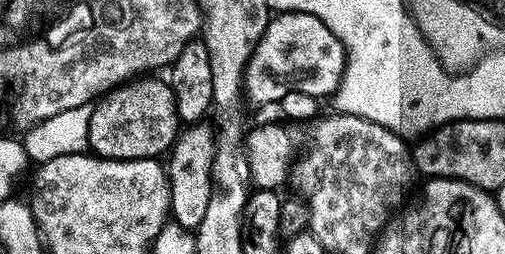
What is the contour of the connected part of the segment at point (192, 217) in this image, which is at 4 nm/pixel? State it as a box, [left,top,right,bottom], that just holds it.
[166,122,217,230]

